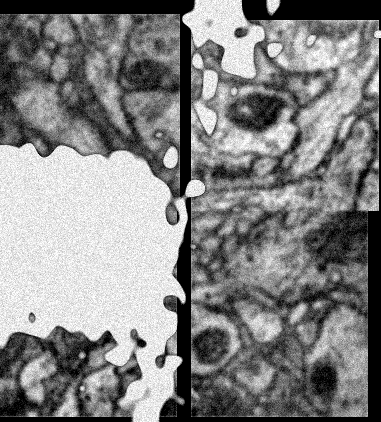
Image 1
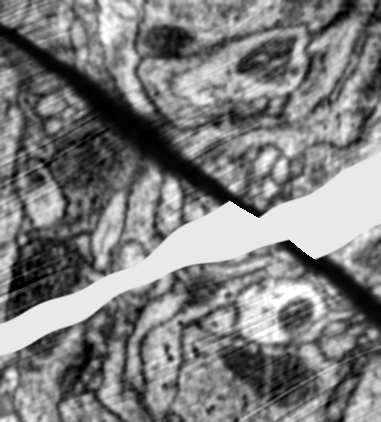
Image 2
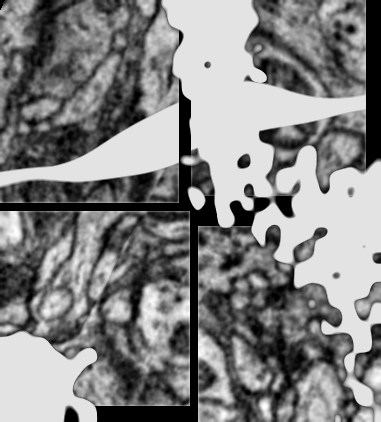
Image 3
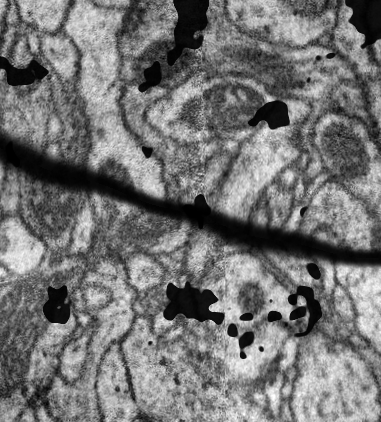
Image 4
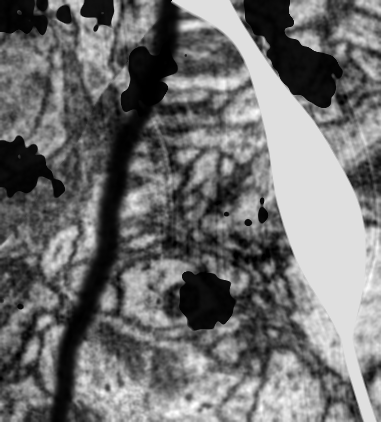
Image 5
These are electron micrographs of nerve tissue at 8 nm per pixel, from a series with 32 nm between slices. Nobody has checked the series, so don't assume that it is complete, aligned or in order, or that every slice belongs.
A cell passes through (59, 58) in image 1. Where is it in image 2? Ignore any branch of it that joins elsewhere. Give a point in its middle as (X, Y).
(79, 35)

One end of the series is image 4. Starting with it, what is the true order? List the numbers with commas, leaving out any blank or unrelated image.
4, 3, 5, 2, 1

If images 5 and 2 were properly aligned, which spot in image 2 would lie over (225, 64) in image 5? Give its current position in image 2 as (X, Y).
(274, 75)

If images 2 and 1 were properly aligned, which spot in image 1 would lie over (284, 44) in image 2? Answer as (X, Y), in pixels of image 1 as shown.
(270, 106)

